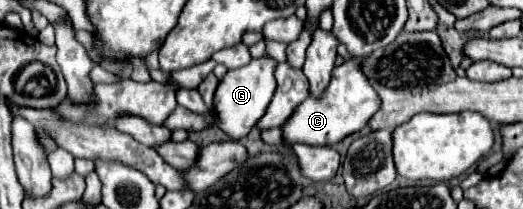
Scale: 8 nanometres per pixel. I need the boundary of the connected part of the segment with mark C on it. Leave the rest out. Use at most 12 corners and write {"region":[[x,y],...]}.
{"region":[[358,60],[282,124],[284,146],[332,146],[380,106]]}

